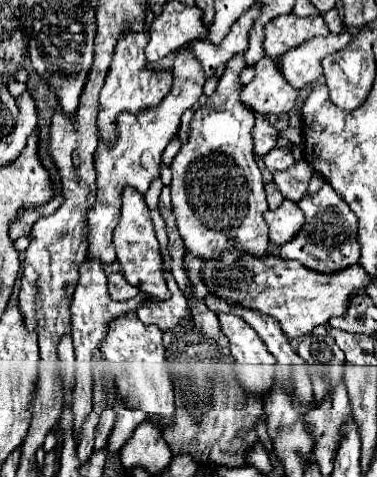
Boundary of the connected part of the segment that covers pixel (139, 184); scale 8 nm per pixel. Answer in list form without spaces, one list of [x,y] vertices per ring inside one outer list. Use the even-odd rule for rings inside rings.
[[[183,48],[177,52],[175,66],[173,66],[173,90],[163,102],[151,110],[143,110],[139,114],[123,112],[117,118],[119,126],[119,140],[115,146],[107,146],[103,140],[99,150],[95,152],[95,170],[97,170],[97,200],[95,206],[87,210],[87,244],[89,244],[89,258],[99,260],[103,266],[109,266],[117,260],[115,246],[113,246],[113,230],[121,218],[121,192],[127,186],[133,188],[147,188],[159,176],[161,168],[161,152],[169,144],[169,140],[179,130],[179,120],[185,110],[189,110],[199,96],[203,94],[205,74],[199,62],[191,58]]]

